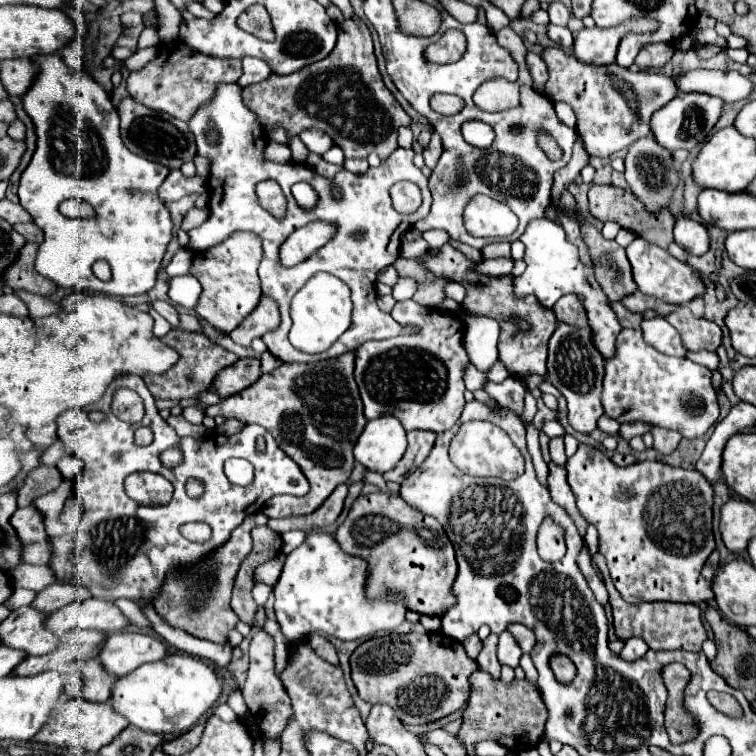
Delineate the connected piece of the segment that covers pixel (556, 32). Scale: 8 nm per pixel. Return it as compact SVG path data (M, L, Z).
M549 24L549 38L553 42L557 42L559 46L563 46L563 48L569 48L571 50L571 46L573 46L573 34L569 32L569 28Z

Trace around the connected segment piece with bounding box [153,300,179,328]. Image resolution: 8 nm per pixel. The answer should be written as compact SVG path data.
M153 302L153 308L171 324L171 328L179 326L179 312L169 304L169 302Z

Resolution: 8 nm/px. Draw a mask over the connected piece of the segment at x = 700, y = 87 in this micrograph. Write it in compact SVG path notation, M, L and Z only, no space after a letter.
M689 70L679 78L681 92L709 92L725 102L743 100L753 92L755 84L739 72L717 72L717 70Z

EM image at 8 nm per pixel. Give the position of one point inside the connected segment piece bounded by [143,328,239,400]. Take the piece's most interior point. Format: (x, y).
(200, 359)

